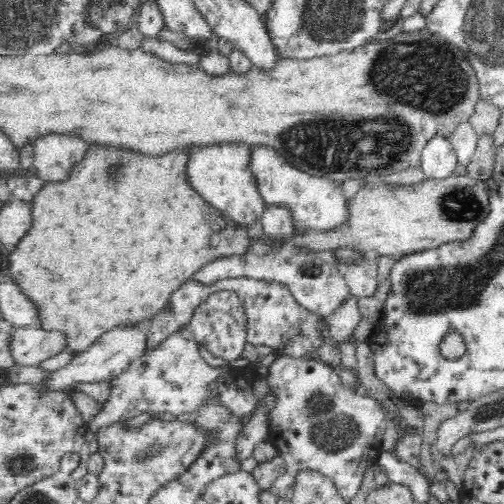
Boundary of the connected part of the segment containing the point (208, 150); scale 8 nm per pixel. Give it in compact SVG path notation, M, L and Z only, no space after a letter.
M248 142L193 145L188 160L188 179L192 187L219 211L225 213L240 230L261 220L268 204L258 190L258 177L252 169L252 152L256 146Z

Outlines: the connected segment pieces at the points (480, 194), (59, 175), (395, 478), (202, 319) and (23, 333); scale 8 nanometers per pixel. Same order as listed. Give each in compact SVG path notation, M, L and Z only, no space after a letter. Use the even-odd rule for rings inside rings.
M459 175L446 180L424 179L413 185L372 184L350 199L350 222L332 234L295 236L294 246L328 251L338 245L354 245L372 255L402 259L408 253L433 250L450 242L470 242L476 228L490 214L490 186L484 179Z
M65 135L44 136L33 147L32 171L45 182L66 180L88 149L84 141Z
M381 450L376 456L376 463L390 484L408 489L414 500L426 501L430 496L429 484L419 470L396 458L394 452Z
M218 291L209 294L194 310L191 316L191 327L195 333L196 339L199 344L205 345L206 349L214 355L217 359L224 359L225 361L234 361L240 359L244 350L244 345L248 342L248 313L244 308L242 299L238 293L234 291Z
M17 328L13 354L20 366L38 367L67 347L67 336L58 329Z

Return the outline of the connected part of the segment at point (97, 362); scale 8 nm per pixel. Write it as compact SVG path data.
M124 323L115 326L109 332L98 337L96 343L88 351L84 351L79 358L68 364L66 368L55 371L53 378L45 386L54 390L67 390L67 388L80 382L99 383L112 380L112 378L122 374L136 358L144 355L148 348L149 338L146 323Z

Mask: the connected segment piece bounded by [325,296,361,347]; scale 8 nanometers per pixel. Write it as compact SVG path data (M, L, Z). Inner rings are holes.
M352 296L334 316L330 316L326 321L329 339L325 342L330 342L334 347L342 345L354 333L354 328L360 322L360 312L357 310L355 302L356 296Z

